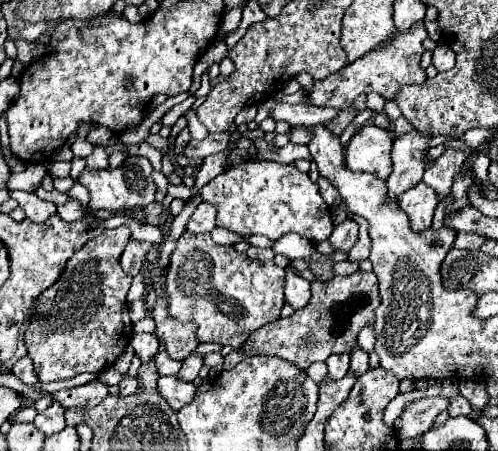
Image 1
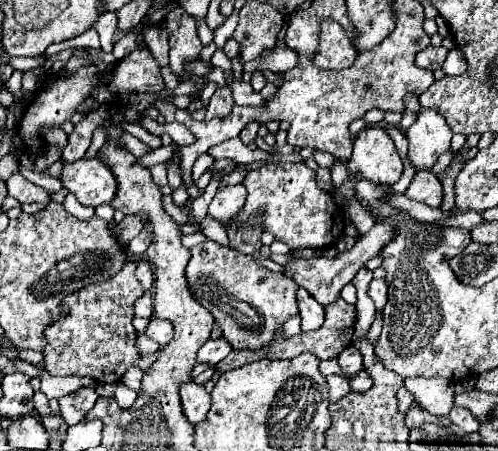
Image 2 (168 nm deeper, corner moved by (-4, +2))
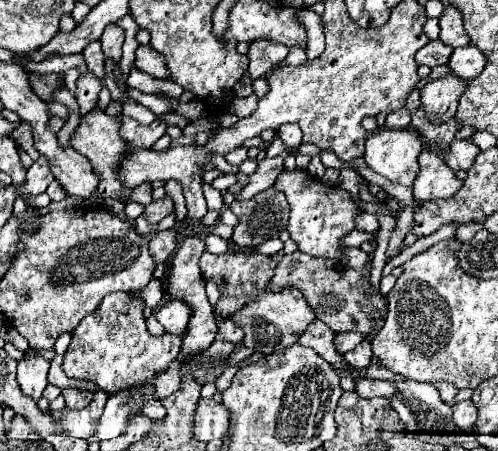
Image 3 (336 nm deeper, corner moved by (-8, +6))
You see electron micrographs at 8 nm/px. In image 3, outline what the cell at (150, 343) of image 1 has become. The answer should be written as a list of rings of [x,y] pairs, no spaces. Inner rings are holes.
[[[170,300],[168,304],[160,306],[160,310],[156,312],[156,318],[166,328],[166,332],[180,334],[186,330],[186,324],[190,318],[190,308],[180,300]]]

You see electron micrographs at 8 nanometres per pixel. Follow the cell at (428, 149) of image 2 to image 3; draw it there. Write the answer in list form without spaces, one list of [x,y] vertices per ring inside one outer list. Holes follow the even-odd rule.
[[[448,74],[436,82],[426,84],[420,90],[420,102],[428,122],[432,124],[448,122],[456,114],[458,98],[464,92],[464,88],[466,88],[464,80],[454,74]]]

